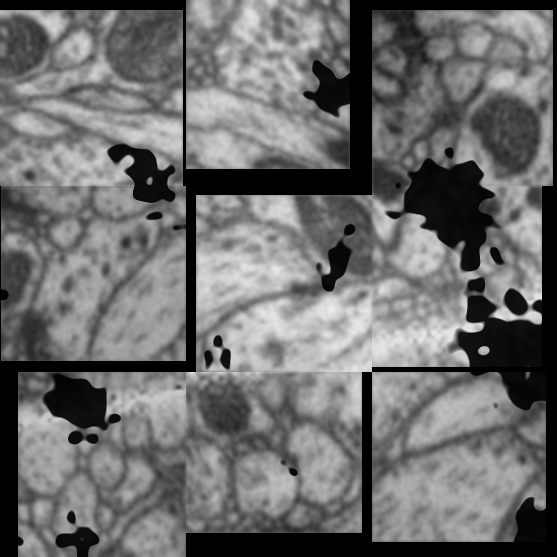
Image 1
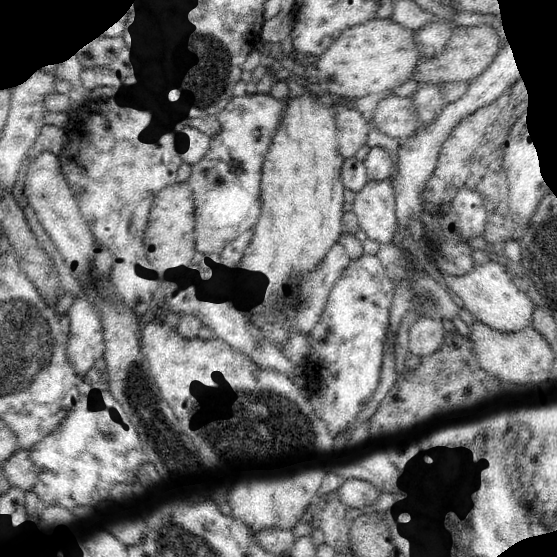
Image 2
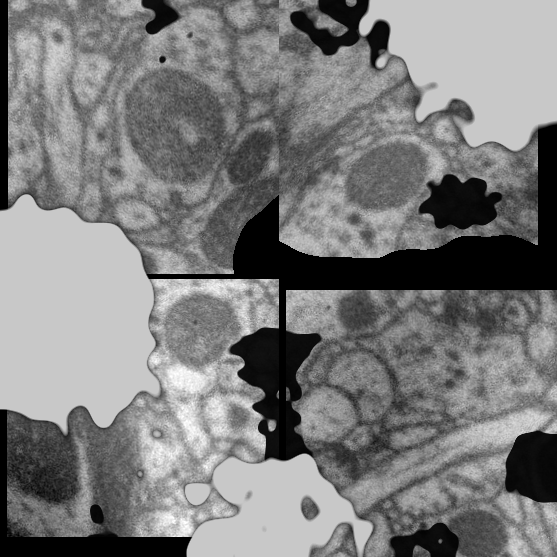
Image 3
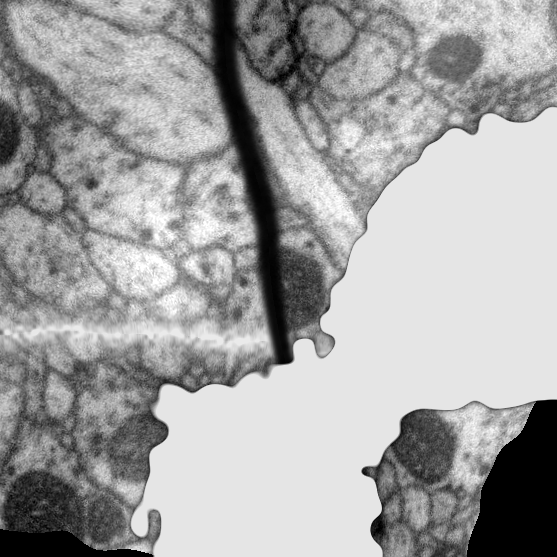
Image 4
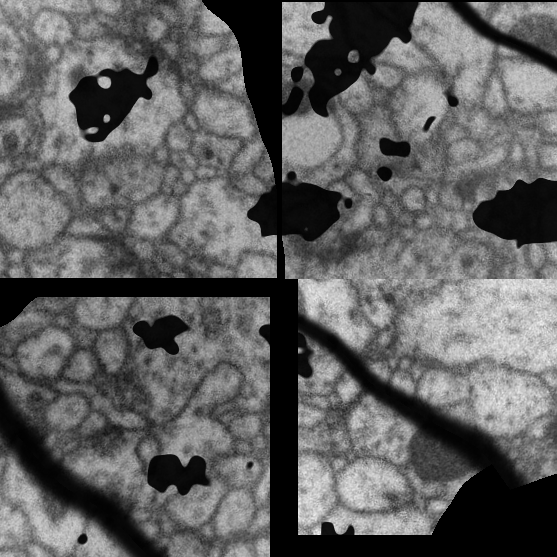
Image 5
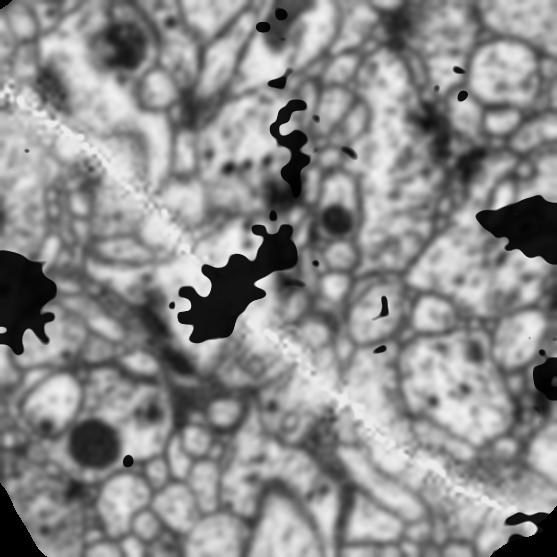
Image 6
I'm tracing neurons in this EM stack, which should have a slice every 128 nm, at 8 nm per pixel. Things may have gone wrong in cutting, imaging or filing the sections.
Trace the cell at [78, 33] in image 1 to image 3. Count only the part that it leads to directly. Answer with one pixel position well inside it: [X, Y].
[132, 214]

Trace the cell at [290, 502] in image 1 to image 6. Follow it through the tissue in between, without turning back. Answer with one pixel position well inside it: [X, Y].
[49, 407]

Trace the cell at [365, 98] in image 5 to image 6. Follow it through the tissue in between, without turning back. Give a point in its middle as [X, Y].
[157, 88]

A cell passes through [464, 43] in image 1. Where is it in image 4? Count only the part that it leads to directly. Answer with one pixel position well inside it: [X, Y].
[416, 508]

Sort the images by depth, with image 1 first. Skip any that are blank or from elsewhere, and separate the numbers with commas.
1, 2, 3, 4, 5, 6

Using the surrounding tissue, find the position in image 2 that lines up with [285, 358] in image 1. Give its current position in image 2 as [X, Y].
[375, 326]

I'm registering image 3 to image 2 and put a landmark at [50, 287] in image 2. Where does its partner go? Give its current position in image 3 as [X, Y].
[101, 136]

